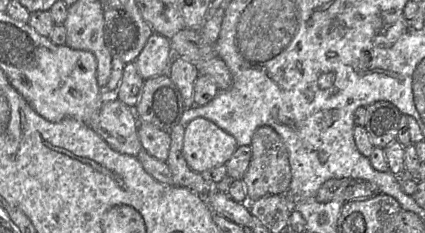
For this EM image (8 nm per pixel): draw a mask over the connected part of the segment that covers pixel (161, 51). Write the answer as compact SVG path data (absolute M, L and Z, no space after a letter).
M153 32L136 58L136 67L144 80L168 73L168 67L176 57L170 39Z

